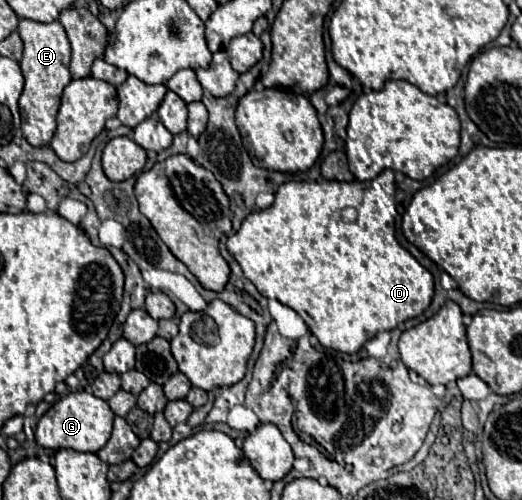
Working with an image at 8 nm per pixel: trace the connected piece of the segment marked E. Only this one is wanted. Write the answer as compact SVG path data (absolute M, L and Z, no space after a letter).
M21 19L17 27L21 39L23 39L23 59L19 61L23 77L25 77L25 89L19 99L21 109L21 129L25 139L39 147L47 145L55 133L55 117L61 103L61 93L71 81L69 73L69 59L71 59L71 47L67 33L59 21L51 23L39 23L31 19Z

